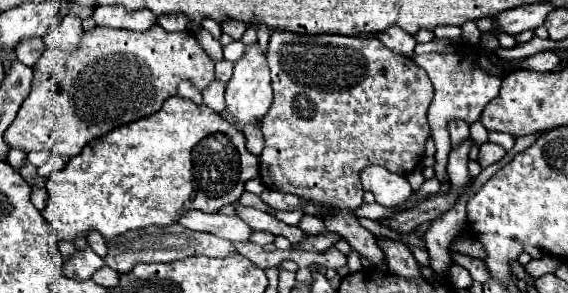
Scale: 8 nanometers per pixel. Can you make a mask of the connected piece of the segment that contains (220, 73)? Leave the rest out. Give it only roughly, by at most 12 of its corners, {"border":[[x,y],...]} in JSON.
{"border":[[221,60],[215,64],[215,76],[227,84],[233,74],[233,62]]}

